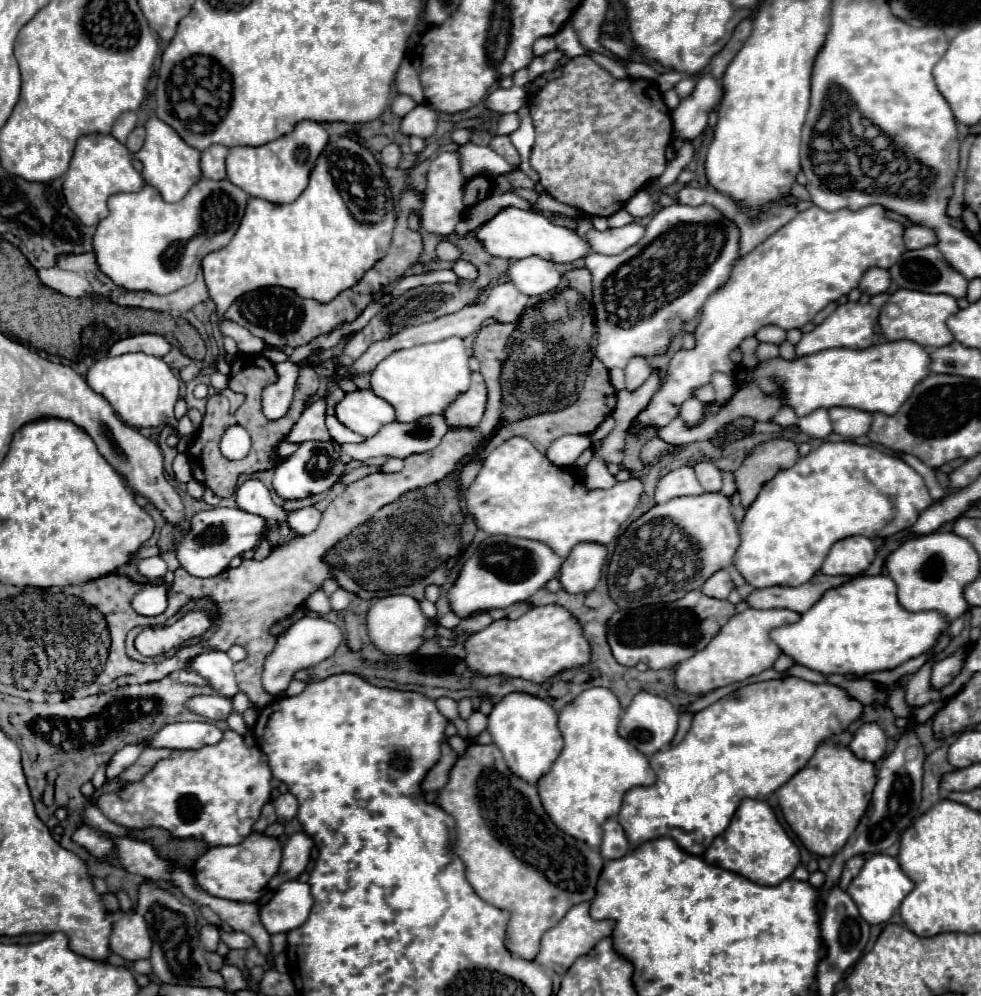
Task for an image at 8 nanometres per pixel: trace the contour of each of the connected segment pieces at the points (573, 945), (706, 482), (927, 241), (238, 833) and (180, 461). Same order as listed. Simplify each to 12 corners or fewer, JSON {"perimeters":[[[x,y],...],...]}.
{"perimeters":[[[574,905],[542,935],[536,963],[564,975],[612,935],[612,919]],[[714,463],[694,467],[696,477],[708,493],[722,489],[722,477]],[[922,225],[908,227],[904,241],[908,249],[936,245],[936,231]],[[260,749],[172,751],[98,797],[126,829],[242,843],[270,799]],[[184,453],[174,459],[176,481],[192,479],[190,461]]]}

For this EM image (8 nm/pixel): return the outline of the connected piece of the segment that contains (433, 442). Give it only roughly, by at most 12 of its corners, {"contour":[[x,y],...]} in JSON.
{"contour":[[444,415],[388,423],[364,443],[346,443],[352,459],[406,459],[434,449]]}

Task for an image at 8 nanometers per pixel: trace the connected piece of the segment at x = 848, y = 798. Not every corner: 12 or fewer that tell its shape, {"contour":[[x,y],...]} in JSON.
{"contour":[[820,743],[776,789],[804,847],[830,857],[868,807],[876,771]]}

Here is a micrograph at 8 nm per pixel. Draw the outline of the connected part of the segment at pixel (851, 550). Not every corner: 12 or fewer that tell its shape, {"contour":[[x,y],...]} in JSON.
{"contour":[[868,537],[832,545],[824,575],[858,575],[876,547]]}

